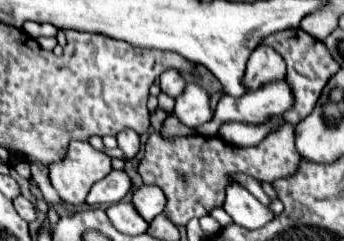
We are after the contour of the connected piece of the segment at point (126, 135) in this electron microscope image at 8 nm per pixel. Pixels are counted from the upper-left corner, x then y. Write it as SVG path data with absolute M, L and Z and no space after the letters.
M123 130L117 134L117 146L123 150L123 158L125 160L133 160L141 148L139 136L133 130Z

